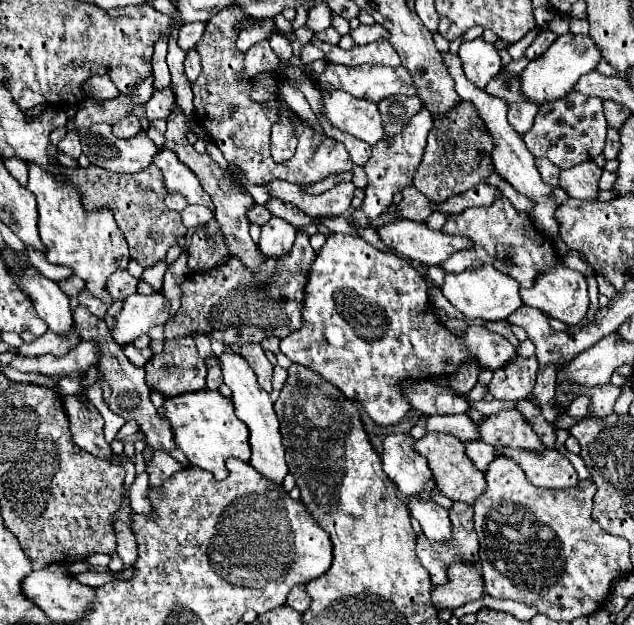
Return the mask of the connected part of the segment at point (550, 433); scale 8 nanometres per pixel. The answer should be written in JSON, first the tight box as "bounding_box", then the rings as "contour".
{"bounding_box":[530,415,556,449],"contour":[[[542,415],[532,417],[532,419],[530,419],[530,425],[532,425],[532,429],[536,431],[536,435],[540,437],[540,441],[544,443],[544,447],[552,449],[552,447],[554,447],[554,441],[556,441],[556,429],[554,429],[554,425],[548,423]]]}

